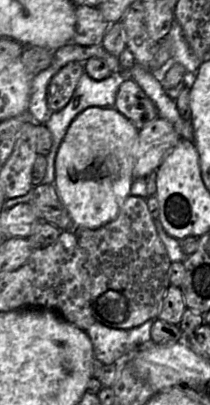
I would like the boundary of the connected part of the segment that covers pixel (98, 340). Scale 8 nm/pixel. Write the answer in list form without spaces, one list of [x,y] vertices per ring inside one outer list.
[[[96,321],[85,331],[92,342],[94,357],[104,365],[125,363],[139,346],[153,343],[150,335],[153,321],[125,329],[111,328]]]

